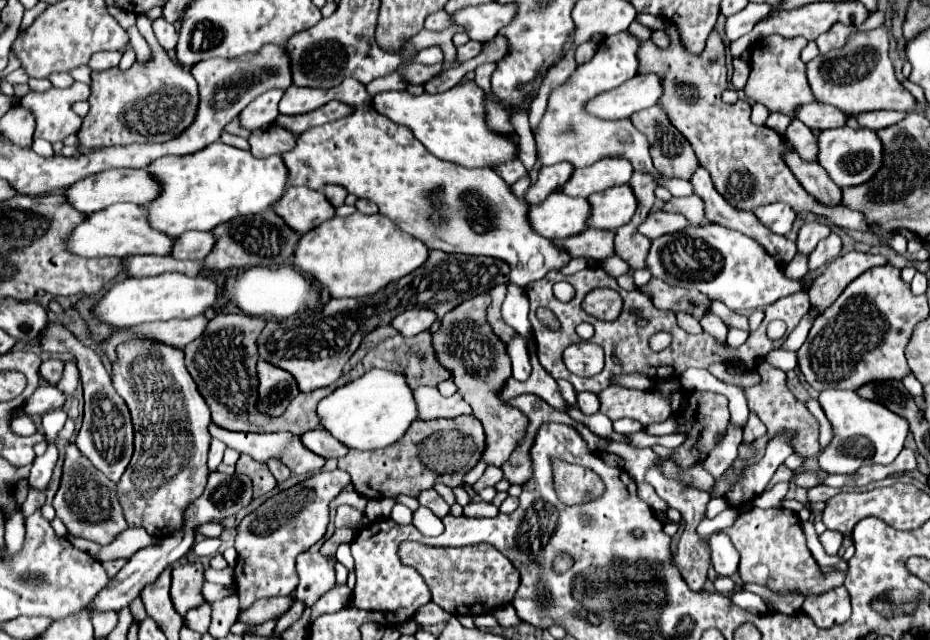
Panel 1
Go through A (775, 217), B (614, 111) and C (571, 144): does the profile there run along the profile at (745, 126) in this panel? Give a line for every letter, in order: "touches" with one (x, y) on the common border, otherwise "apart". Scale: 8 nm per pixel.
A: touches (777, 201)
B: touches (659, 82)
C: touches (636, 58)

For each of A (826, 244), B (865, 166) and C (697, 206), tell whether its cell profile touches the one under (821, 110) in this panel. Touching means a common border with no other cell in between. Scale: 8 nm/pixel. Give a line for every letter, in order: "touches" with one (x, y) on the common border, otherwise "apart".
A: apart
B: touches (831, 128)
C: apart

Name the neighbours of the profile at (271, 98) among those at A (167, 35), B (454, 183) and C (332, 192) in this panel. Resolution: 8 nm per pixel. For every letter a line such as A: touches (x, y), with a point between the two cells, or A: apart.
A: apart
B: touches (279, 101)
C: apart

